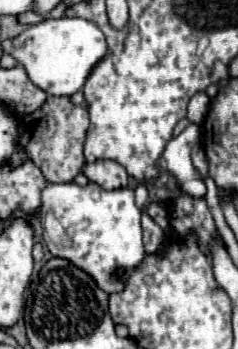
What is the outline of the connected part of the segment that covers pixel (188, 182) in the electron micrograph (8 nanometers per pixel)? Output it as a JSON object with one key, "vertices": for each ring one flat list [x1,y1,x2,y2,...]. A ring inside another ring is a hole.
{"vertices":[[190,122,180,136,172,138,166,144,166,150,164,150,164,160,166,160,168,172,176,178,176,184,180,186,180,190,184,190,196,198,206,194,206,186,204,186,202,178,190,162,190,150,198,140,200,140,200,128]]}

